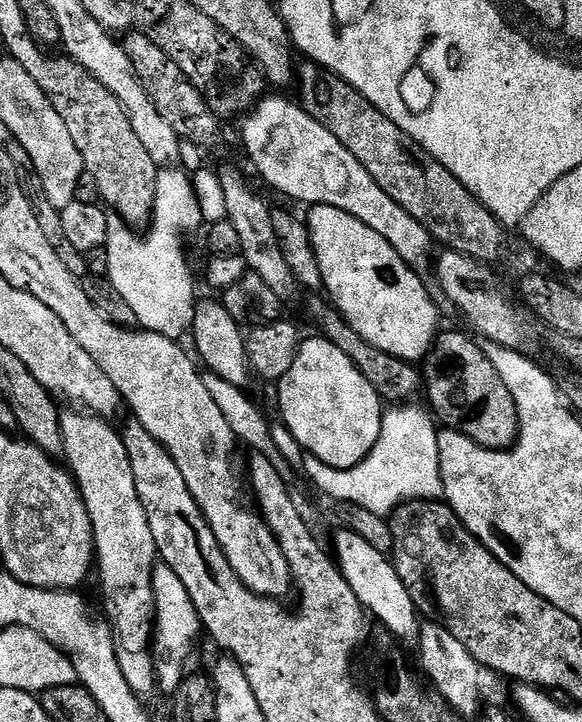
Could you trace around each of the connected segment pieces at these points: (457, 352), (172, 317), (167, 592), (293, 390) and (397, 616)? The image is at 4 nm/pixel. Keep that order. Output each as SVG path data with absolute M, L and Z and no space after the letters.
M441 331L436 337L432 351L423 361L422 388L426 396L428 392L426 404L431 415L445 429L461 432L466 438L470 438L470 442L483 448L503 452L511 449L516 442L516 435L520 432L518 406L514 406L514 398L510 390L506 390L506 382L502 382L498 370L494 370L494 362L490 362L490 358L486 358L483 347L479 343L476 345L477 341L467 331L464 332Z
M178 168L159 169L155 183L155 210L152 223L142 238L125 224L116 212L109 211L107 218L107 242L109 282L126 298L134 310L139 327L145 332L157 332L174 341L187 333L192 326L195 305L198 301L196 284L184 257L182 236L196 229L202 222L227 220L226 194L222 194L220 180L215 171L201 170L195 173L196 192L200 195L200 206L189 175Z
M165 564L157 565L153 571L152 588L156 592L156 627L153 635L153 664L156 668L157 685L165 693L175 692L186 674L186 662L189 660L198 634L201 635L202 625L197 616L196 607L190 602L189 595L186 594L186 588L182 586L181 579Z
M305 339L296 351L294 366L286 370L278 388L279 419L307 455L316 456L331 468L353 468L374 450L384 417L380 395L366 382L362 370L329 340Z
M347 530L338 532L334 559L346 582L350 582L350 590L354 590L360 605L371 615L372 612L376 615L385 633L393 637L396 635L400 640L415 641L419 637L422 620L416 611L416 603L410 598L406 586L402 586L402 578L398 578L398 570L392 565L391 559L379 553L358 534Z

